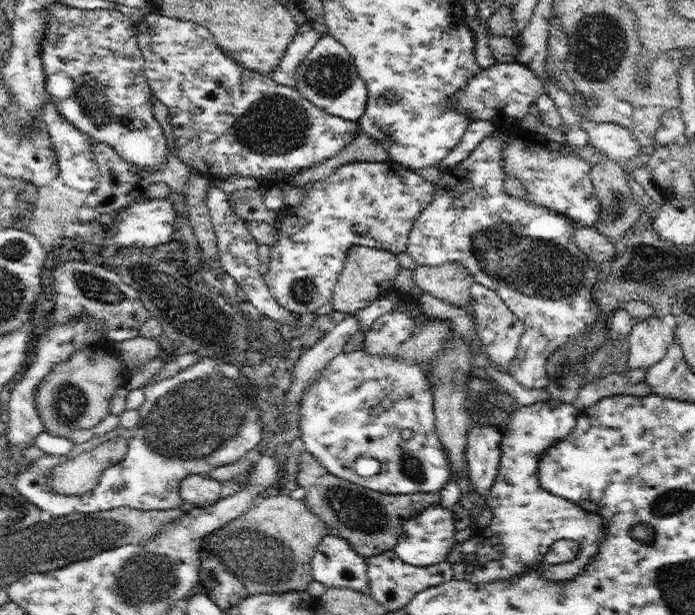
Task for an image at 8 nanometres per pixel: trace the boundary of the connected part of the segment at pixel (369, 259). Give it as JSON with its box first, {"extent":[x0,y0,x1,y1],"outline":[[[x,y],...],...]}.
{"extent":[332,246,400,314],"outline":[[[353,246],[345,258],[345,265],[334,287],[332,301],[334,311],[350,314],[369,306],[370,301],[374,301],[380,294],[394,287],[400,268],[400,263],[393,252],[376,247]]]}

